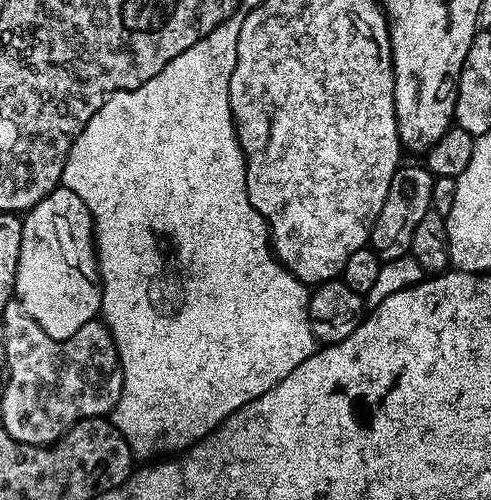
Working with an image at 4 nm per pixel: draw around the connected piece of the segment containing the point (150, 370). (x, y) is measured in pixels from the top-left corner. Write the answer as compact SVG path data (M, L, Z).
M234 16L225 18L209 35L193 47L181 51L153 79L141 83L136 89L122 89L112 93L100 109L85 123L81 135L73 143L63 168L62 188L73 191L91 213L93 248L99 263L99 280L103 286L101 320L111 332L118 349L122 367L121 399L113 410L113 424L127 441L136 458L151 457L154 453L167 455L186 450L208 437L226 417L232 417L241 407L259 398L281 381L294 367L315 353L317 342L309 319L309 289L281 264L271 248L271 234L267 220L249 203L247 190L247 159L235 133L235 116L229 103L229 79L237 67L237 39L241 35L242 20Z

